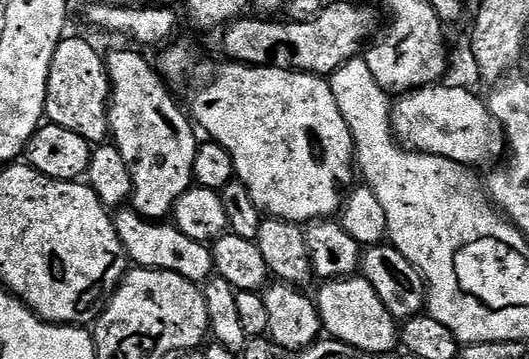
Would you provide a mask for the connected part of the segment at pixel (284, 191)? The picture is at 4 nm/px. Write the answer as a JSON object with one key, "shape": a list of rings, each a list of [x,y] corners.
{"shape":[[[223,63],[219,69],[219,74],[212,79],[208,85],[203,85],[195,94],[191,97],[191,109],[189,105],[189,113],[193,118],[194,124],[198,126],[200,130],[203,129],[207,132],[206,136],[210,140],[215,141],[221,147],[225,147],[225,151],[229,151],[229,155],[233,159],[233,167],[235,168],[235,175],[237,180],[247,188],[249,195],[253,199],[253,203],[259,208],[259,212],[267,217],[279,217],[283,221],[293,221],[296,223],[310,223],[320,219],[331,219],[336,216],[342,210],[343,202],[345,200],[345,191],[352,188],[353,182],[351,182],[351,169],[353,173],[353,166],[356,164],[357,158],[355,156],[355,144],[353,143],[353,135],[349,131],[349,123],[345,123],[345,115],[341,115],[341,107],[337,107],[337,99],[333,99],[333,91],[331,90],[331,83],[327,77],[319,77],[315,73],[298,73],[297,71],[289,71],[288,69],[278,69],[277,67],[264,67],[263,65],[241,65],[238,63]]]}

